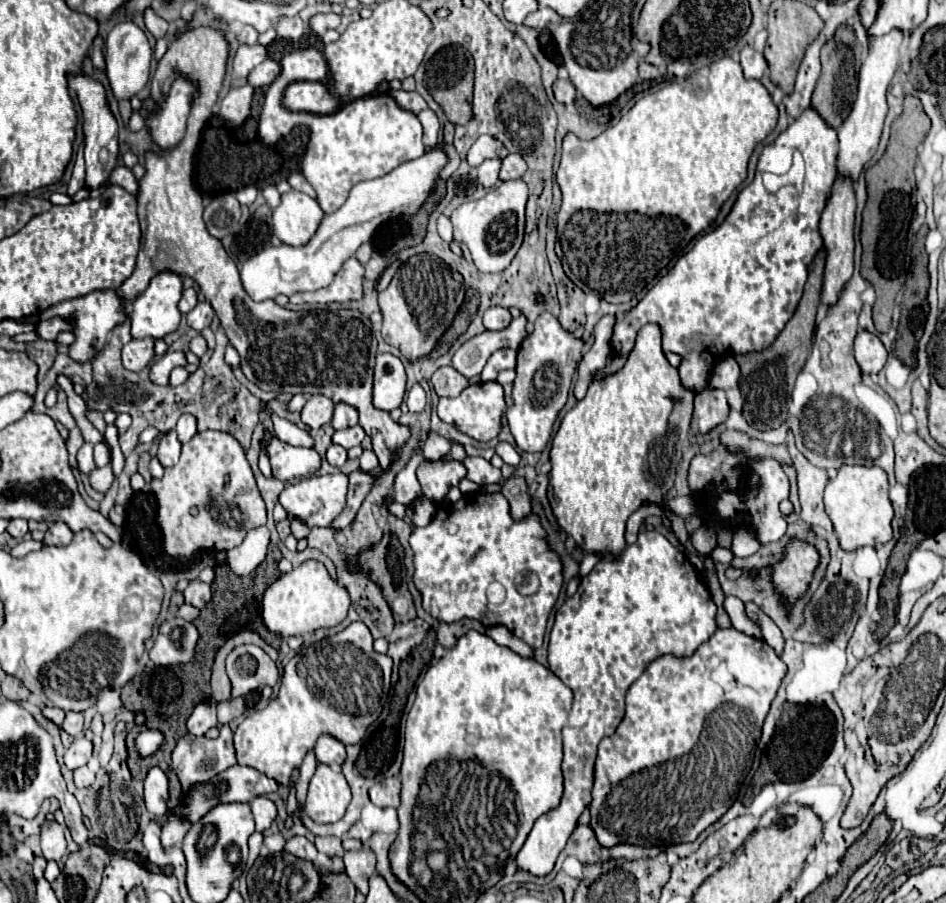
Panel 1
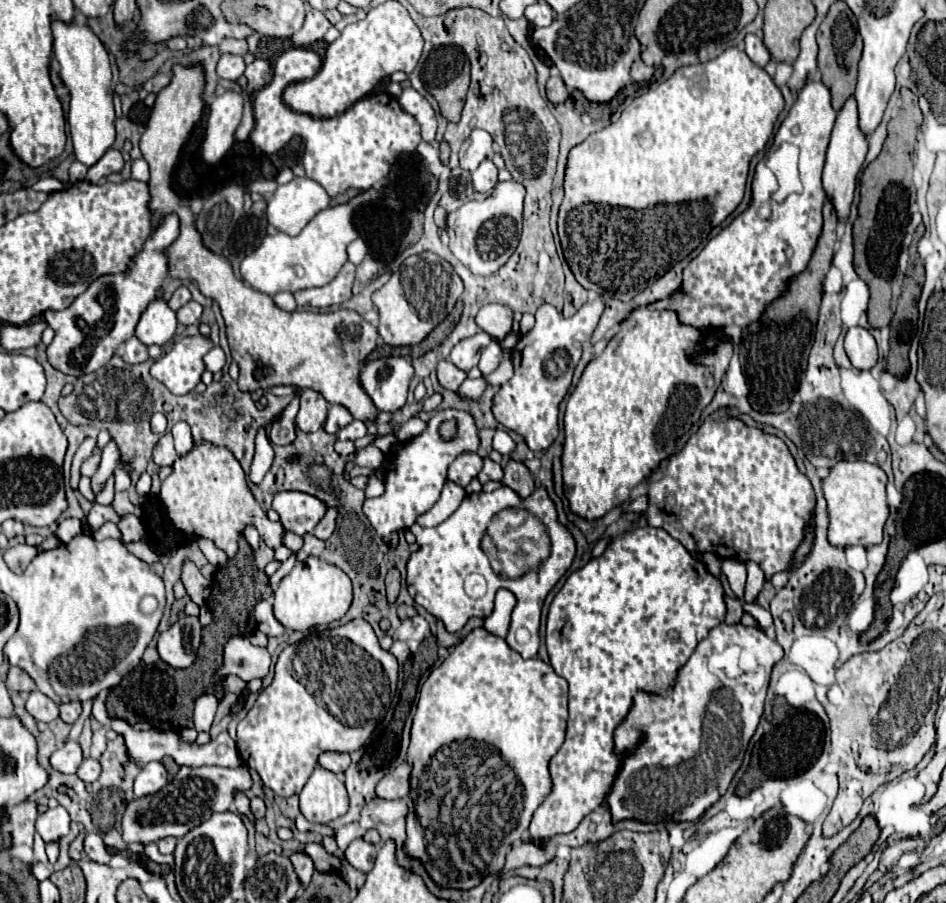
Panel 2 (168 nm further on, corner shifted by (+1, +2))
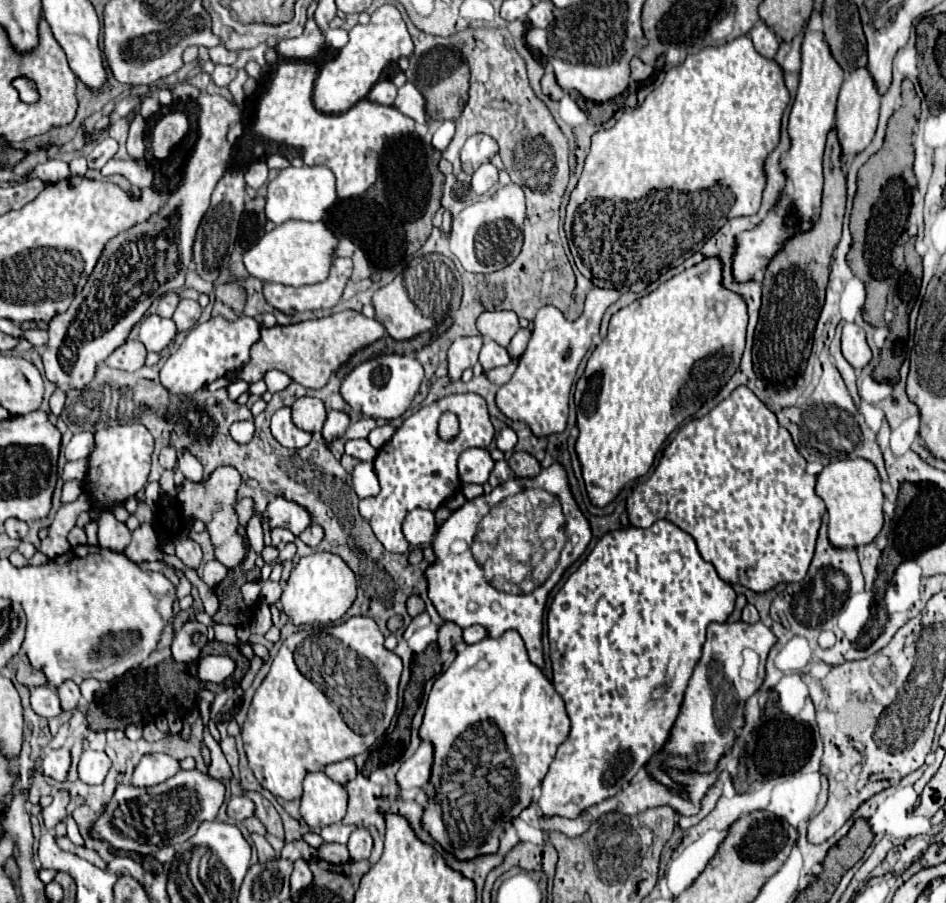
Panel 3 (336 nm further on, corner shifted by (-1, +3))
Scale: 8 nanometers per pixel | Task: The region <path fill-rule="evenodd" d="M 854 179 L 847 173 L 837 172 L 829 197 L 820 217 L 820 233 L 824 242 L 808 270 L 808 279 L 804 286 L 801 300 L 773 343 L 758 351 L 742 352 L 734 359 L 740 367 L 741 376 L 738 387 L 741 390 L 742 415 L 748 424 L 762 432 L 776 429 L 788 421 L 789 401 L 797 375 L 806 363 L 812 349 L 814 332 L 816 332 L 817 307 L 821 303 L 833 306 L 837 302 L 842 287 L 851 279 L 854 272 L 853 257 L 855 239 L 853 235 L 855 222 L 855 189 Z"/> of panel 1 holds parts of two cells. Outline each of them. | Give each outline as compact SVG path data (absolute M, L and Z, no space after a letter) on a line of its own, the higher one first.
M837 172L833 186L830 187L829 197L825 202L825 208L820 217L820 233L824 242L824 248L828 252L824 270L824 283L821 301L826 306L833 306L837 302L842 287L851 279L854 272L853 257L855 239L853 235L855 222L855 189L854 179L847 173Z
M822 247L815 254L814 261L811 262L808 270L808 279L804 286L804 293L801 300L787 321L781 332L778 332L777 338L773 343L768 344L766 348L758 351L742 352L735 355L734 359L740 367L741 376L738 387L741 390L742 415L744 415L748 424L762 432L776 429L788 421L789 401L791 401L791 392L795 385L797 375L806 363L812 349L814 332L816 332L817 307L822 303L822 288L824 283L824 270L828 252Z

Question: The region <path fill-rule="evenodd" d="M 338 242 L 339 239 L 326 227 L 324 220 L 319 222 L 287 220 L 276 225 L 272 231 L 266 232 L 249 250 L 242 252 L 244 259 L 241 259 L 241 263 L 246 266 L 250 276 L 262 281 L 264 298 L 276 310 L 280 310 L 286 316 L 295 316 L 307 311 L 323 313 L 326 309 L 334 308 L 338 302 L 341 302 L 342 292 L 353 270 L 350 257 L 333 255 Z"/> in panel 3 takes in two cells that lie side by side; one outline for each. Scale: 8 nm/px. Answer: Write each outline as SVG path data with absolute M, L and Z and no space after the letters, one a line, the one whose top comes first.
M287 220L266 232L241 259L250 276L263 282L275 282L284 286L305 286L326 280L339 239L326 227L325 221L306 222Z
M334 257L330 266L329 274L326 280L317 282L316 284L307 284L305 286L284 286L275 282L263 282L263 295L266 302L286 314L286 316L295 316L298 313L313 311L323 313L328 308L334 308L338 302L341 302L344 287L347 285L352 274L352 260L350 257Z

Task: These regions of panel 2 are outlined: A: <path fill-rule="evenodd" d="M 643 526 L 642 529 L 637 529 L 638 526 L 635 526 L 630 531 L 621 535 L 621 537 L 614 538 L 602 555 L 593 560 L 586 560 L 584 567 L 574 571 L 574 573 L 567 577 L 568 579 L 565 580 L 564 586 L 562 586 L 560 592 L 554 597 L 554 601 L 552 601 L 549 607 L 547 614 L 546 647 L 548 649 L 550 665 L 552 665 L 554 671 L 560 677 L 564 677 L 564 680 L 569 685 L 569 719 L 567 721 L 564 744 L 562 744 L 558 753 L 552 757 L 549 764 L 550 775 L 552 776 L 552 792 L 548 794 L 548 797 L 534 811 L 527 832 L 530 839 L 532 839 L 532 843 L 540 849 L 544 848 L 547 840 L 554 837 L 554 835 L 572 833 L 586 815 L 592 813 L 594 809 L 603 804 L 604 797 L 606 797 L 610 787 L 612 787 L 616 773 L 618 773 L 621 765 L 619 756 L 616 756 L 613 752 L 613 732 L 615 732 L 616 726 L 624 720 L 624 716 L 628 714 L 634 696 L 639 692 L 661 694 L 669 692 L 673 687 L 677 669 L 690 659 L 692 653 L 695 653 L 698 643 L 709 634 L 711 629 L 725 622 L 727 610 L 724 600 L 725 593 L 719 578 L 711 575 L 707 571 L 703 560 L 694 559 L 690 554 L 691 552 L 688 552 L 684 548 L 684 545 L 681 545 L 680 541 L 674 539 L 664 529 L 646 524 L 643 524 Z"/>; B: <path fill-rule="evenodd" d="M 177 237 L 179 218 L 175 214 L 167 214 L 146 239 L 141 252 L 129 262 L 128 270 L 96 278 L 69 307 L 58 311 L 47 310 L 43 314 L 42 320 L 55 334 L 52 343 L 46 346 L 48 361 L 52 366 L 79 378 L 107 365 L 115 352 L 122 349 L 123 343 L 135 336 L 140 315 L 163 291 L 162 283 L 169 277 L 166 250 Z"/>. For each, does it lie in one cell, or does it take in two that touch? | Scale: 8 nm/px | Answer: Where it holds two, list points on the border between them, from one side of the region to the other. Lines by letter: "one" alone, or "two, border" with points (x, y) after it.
A: one
B: one

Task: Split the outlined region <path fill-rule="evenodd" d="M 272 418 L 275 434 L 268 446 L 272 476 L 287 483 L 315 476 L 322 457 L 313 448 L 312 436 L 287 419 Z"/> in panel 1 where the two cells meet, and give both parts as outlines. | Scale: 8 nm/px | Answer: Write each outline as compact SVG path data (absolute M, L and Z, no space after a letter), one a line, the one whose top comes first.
M273 416L274 436L279 438L280 441L288 443L293 446L300 446L306 448L314 447L314 440L308 431L300 429L294 423L289 422L287 419Z
M276 436L268 446L268 454L272 476L287 483L315 476L322 462L314 448L289 445Z

